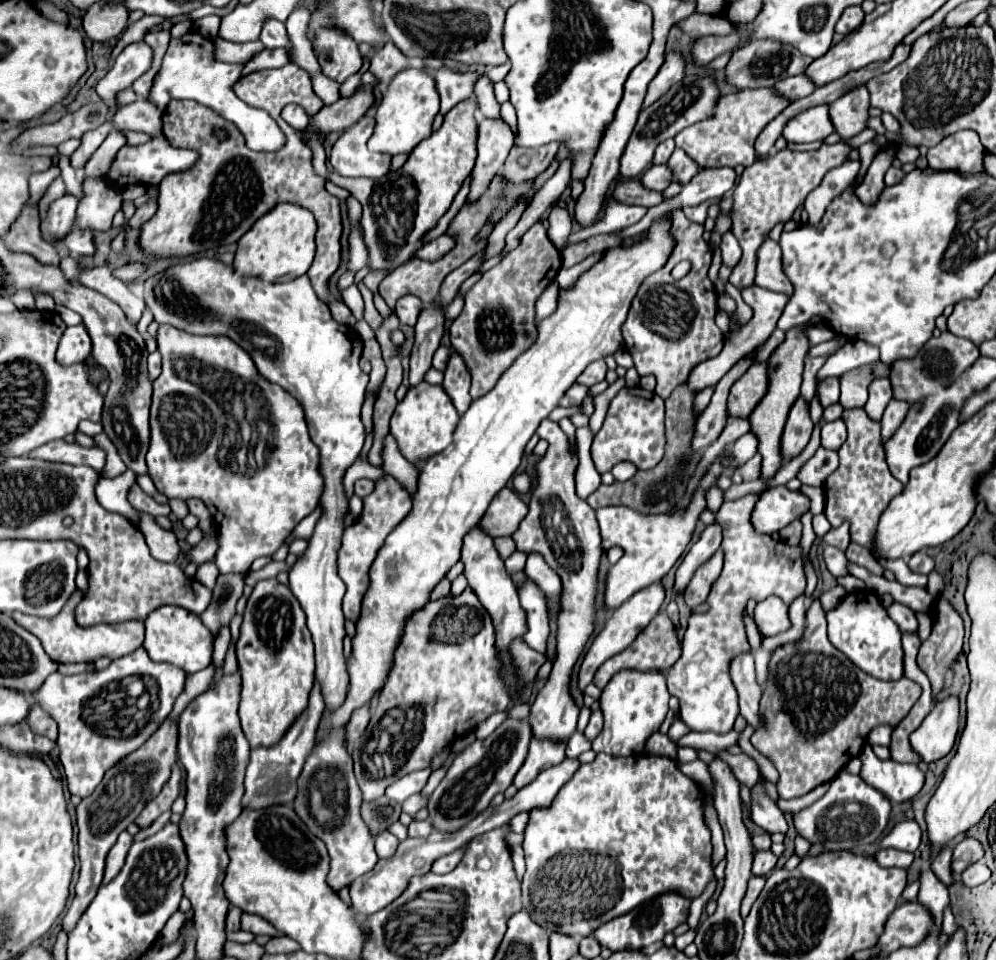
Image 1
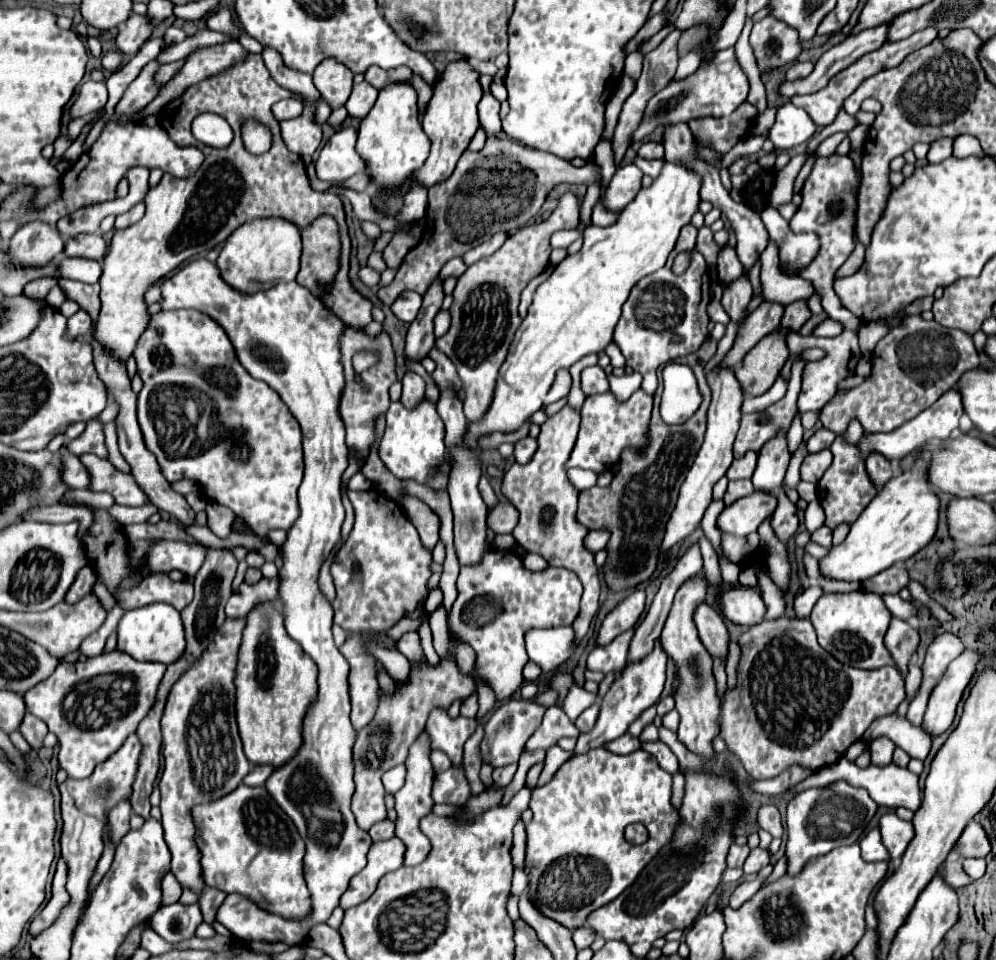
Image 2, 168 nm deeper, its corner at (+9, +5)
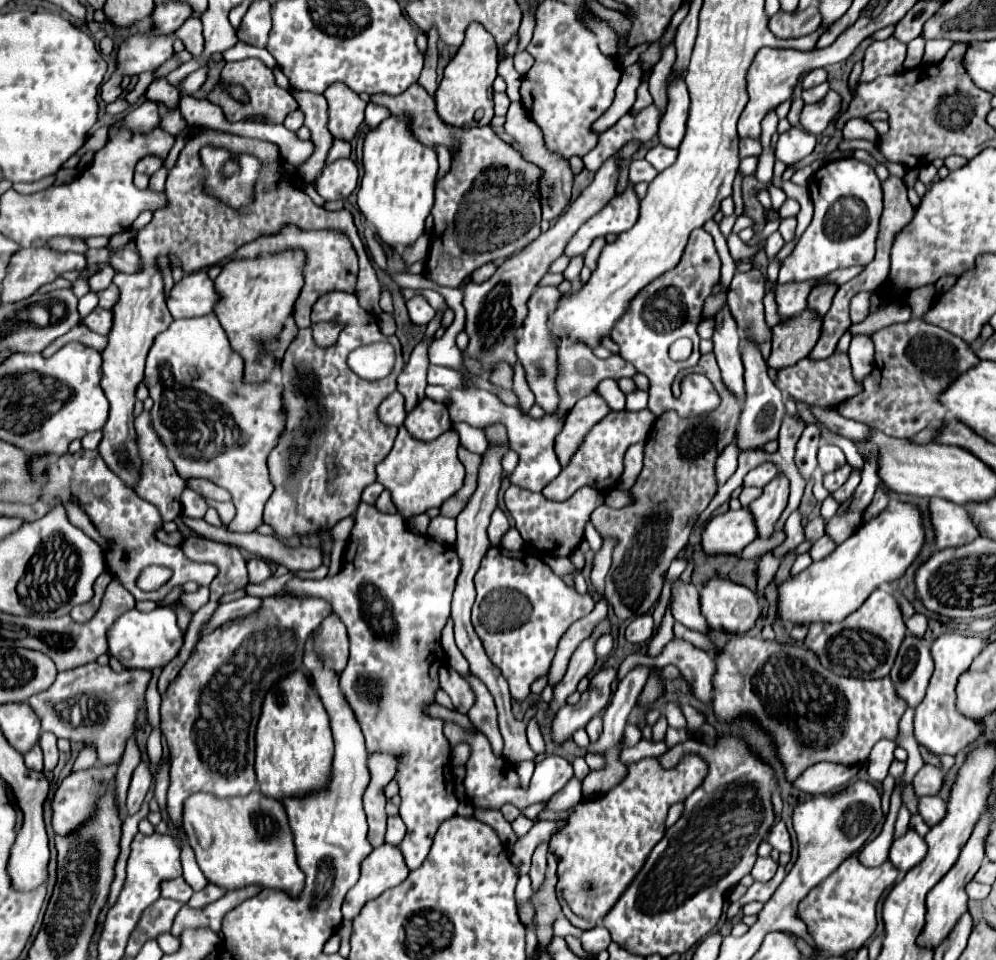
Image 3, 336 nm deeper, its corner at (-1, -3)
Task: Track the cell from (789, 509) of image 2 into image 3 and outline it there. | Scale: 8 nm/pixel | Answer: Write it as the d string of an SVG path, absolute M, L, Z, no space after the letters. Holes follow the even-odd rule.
M817 517L813 521L809 521L805 527L803 527L803 533L805 533L805 539L809 543L815 543L819 537L825 535L825 521L823 517Z

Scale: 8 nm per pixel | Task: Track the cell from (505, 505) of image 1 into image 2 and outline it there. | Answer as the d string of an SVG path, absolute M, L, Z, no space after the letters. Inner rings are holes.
M499 503L487 517L487 525L495 531L495 533L511 533L513 527L517 525L517 509L513 509L513 505Z

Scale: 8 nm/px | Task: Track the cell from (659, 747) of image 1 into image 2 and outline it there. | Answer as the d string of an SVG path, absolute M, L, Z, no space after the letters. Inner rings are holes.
M625 733L619 739L613 739L613 741L605 743L603 747L609 749L609 751L613 751L613 753L619 753L621 755L621 753L637 751L637 747L641 747L641 741L637 737L633 737L633 735L629 735L629 733Z

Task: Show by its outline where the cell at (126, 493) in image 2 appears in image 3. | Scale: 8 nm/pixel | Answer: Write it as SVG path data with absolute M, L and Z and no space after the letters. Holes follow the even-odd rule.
M81 449L77 453L65 453L63 457L57 457L55 461L51 461L49 481L43 487L43 499L47 503L55 505L55 501L63 501L67 493L85 509L85 513L89 515L93 525L101 531L101 535L107 537L107 541L109 541L107 569L115 577L119 577L123 581L123 585L127 585L127 591L137 601L145 601L145 599L163 601L175 585L183 585L187 581L195 581L199 585L209 585L215 579L215 575L217 575L215 565L189 561L187 557L183 557L181 547L169 547L155 539L155 529L161 527L159 511L151 503L143 501L129 485L125 485L105 465L103 457L97 451ZM151 565L167 567L173 571L173 575L159 591L145 593L137 587L137 577L145 567L151 567Z

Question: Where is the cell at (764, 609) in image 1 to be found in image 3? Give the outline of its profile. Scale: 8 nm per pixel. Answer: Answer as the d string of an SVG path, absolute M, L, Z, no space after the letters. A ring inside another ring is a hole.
M713 579L701 591L701 609L711 629L725 633L747 633L761 617L757 595L739 583Z

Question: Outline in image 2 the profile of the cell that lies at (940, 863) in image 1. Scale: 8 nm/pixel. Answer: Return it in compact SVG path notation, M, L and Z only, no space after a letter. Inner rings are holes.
M953 855L943 863L941 871L943 871L945 881L947 881L953 889L959 889L959 887L965 887L965 885L971 883L971 877L969 877L969 875L963 871L963 867L961 867L961 859L957 859L957 857L953 857Z

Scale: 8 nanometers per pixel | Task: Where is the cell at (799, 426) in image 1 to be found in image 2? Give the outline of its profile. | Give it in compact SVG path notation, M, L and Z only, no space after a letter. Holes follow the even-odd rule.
M779 435L779 437L773 437L769 443L765 443L763 449L759 451L757 469L751 477L755 491L775 493L785 479L789 459L791 455L787 451L787 437Z

